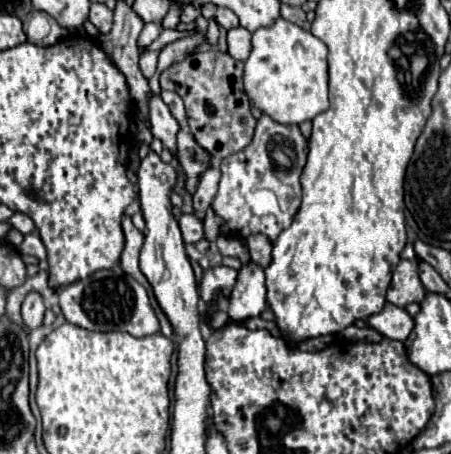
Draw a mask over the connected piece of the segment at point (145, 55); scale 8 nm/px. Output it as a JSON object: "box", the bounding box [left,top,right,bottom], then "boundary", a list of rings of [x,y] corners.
{"box":[139,51,160,79],"boundary":[[[160,51],[142,52],[139,60],[139,67],[143,75],[150,79],[156,72]]]}

